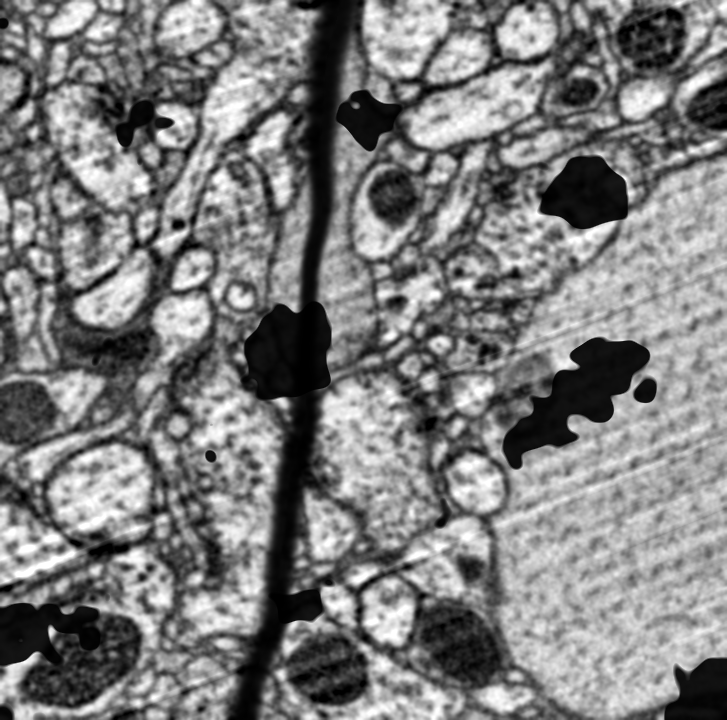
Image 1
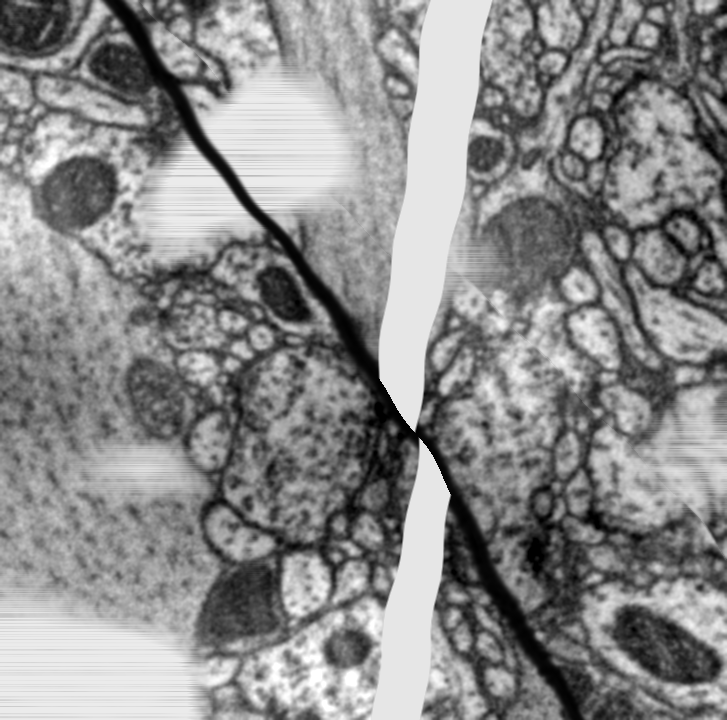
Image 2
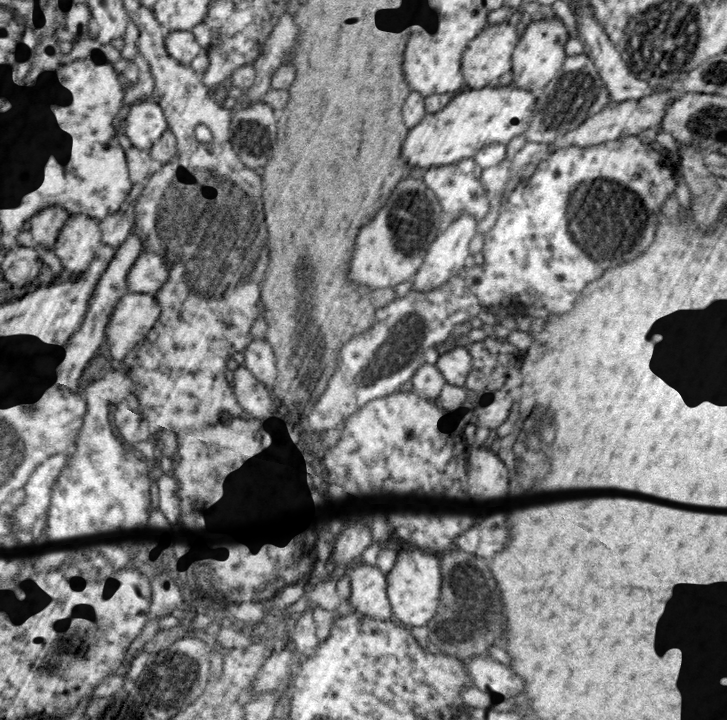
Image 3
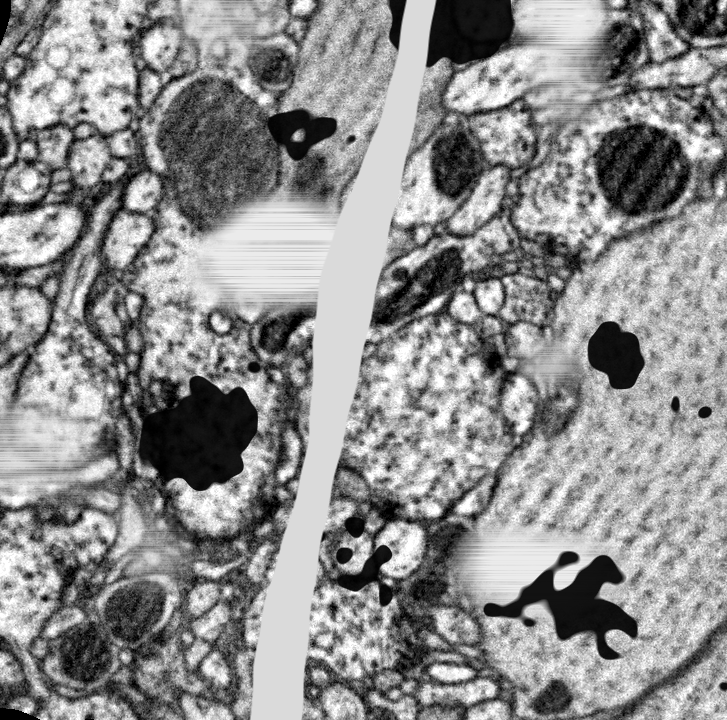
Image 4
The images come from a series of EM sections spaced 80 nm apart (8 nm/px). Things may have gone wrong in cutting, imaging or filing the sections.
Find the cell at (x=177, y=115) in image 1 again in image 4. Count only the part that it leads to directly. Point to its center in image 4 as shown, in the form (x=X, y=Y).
(x=160, y=42)

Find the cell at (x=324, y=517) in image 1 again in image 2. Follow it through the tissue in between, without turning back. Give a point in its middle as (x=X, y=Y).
(x=365, y=529)

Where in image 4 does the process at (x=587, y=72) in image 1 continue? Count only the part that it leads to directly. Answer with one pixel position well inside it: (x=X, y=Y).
(x=621, y=48)

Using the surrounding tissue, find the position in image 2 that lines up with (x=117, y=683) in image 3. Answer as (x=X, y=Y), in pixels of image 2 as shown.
(x=618, y=688)

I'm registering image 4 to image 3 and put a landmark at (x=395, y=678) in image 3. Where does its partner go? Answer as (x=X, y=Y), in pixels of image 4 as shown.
(x=378, y=628)

